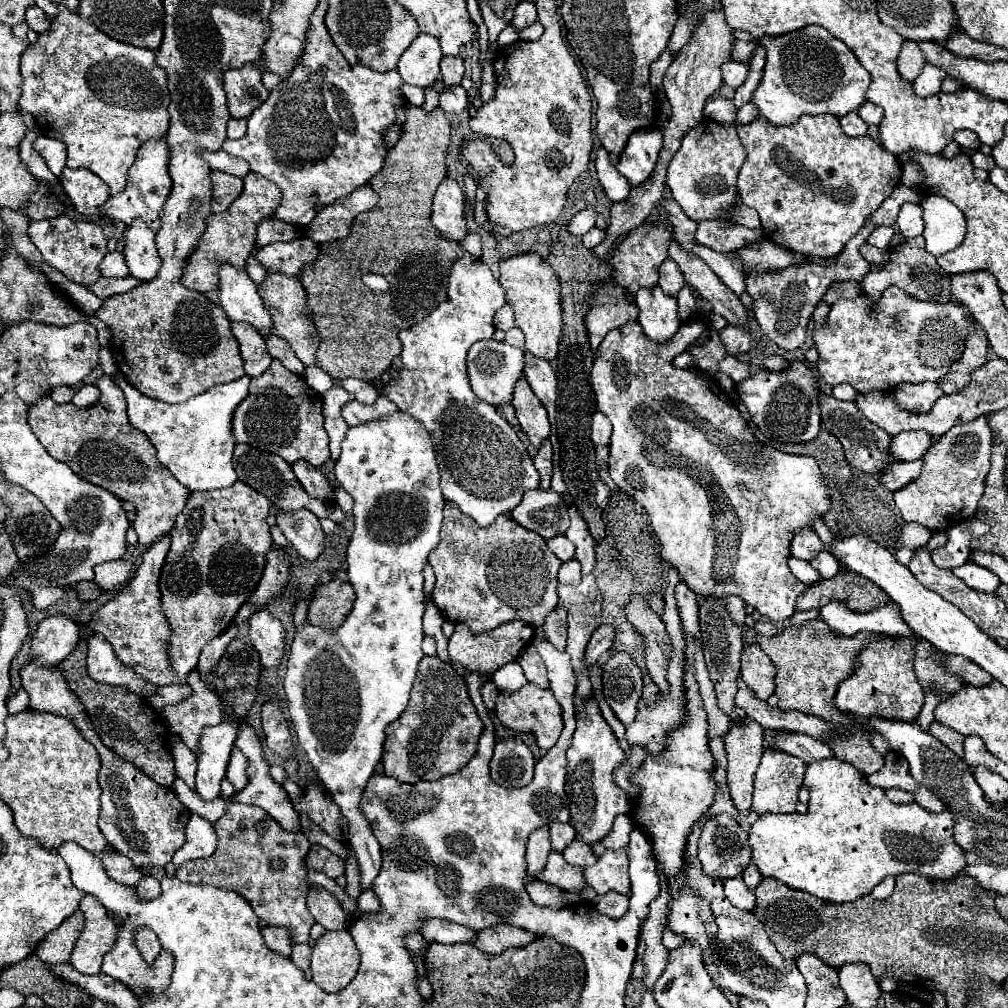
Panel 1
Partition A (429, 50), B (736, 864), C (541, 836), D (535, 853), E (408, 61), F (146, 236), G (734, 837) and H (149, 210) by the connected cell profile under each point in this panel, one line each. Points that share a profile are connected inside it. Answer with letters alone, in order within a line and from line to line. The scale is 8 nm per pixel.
A E
B G
C D
F
H

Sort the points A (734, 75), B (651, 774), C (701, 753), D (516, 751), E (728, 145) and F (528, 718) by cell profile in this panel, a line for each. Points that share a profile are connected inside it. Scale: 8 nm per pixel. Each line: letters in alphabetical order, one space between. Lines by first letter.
A
B C
D
E
F

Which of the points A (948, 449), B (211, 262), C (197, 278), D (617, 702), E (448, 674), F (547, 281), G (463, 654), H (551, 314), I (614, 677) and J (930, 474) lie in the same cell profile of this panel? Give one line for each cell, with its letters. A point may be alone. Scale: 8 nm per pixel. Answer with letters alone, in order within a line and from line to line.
A J
B C
D I
E
F H
G

